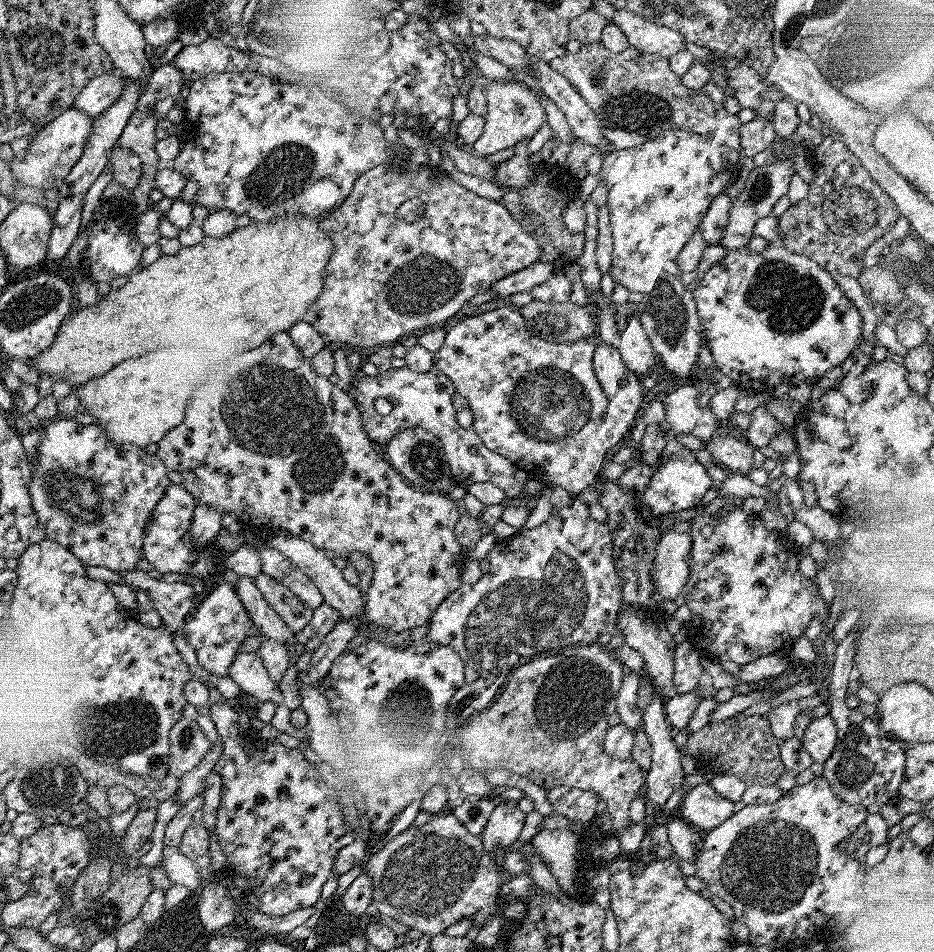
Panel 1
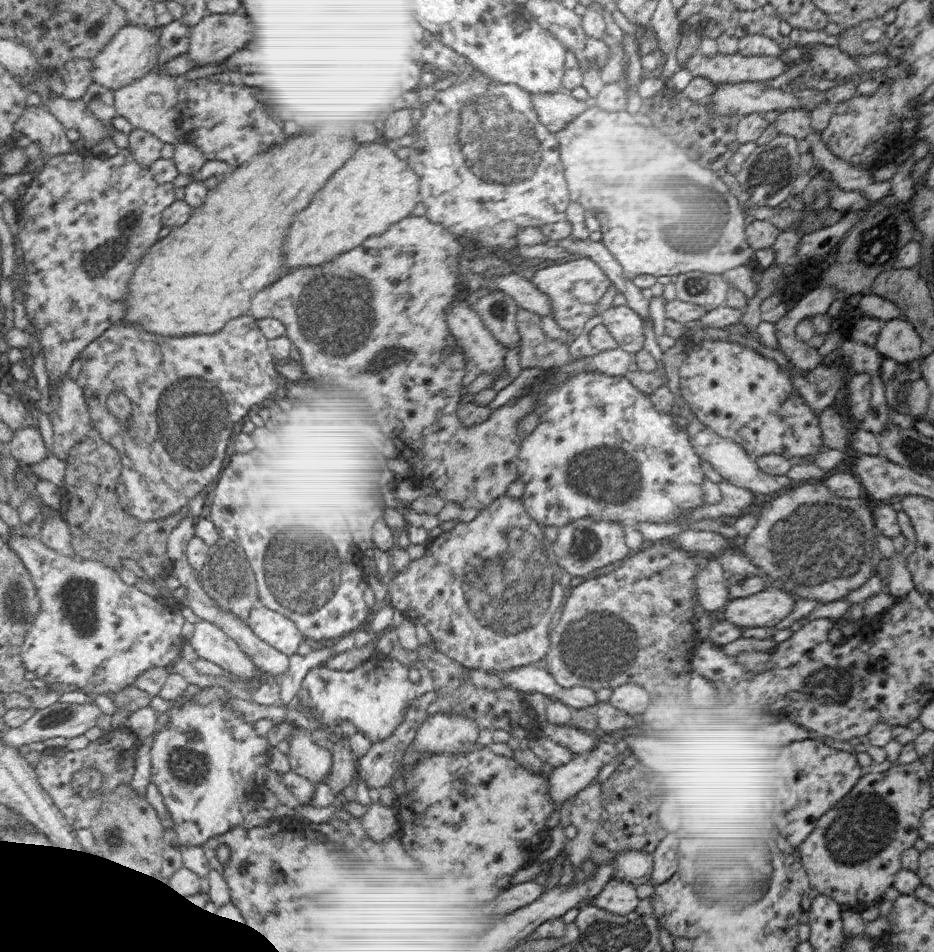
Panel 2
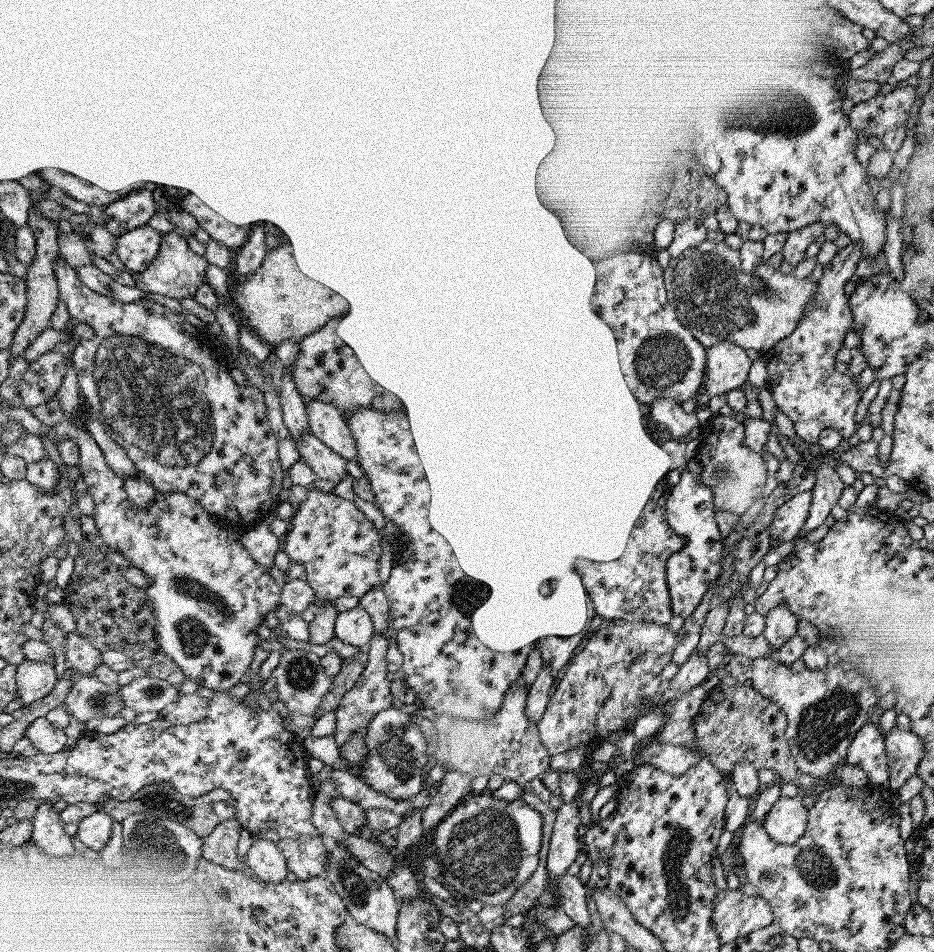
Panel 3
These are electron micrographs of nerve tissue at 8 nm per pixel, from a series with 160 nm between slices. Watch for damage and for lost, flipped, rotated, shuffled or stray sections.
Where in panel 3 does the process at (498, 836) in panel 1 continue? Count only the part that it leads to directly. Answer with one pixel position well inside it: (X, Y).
(563, 850)

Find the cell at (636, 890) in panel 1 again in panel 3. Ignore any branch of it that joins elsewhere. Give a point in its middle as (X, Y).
(734, 915)

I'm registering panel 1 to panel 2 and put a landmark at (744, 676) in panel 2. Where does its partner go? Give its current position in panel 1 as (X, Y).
(566, 835)

